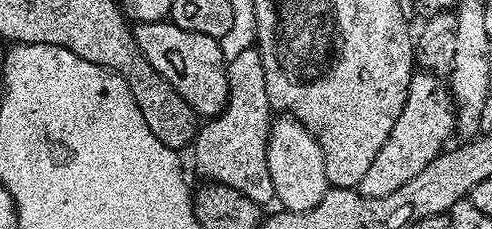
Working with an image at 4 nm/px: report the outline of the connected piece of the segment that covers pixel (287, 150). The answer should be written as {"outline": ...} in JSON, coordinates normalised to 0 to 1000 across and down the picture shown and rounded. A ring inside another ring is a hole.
{"outline":[[[591,507],[565,511],[547,568],[543,734],[551,751],[551,803],[559,803],[561,878],[571,878],[569,895],[591,926],[624,926],[640,908],[673,821],[648,629],[632,576]]]}

